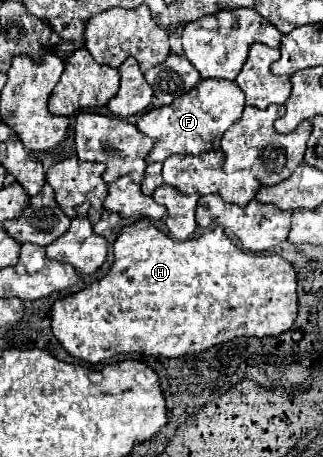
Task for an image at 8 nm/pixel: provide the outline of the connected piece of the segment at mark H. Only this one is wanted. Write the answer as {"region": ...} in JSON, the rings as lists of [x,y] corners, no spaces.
{"region":[[[140,219],[120,231],[110,271],[82,291],[54,301],[50,319],[54,337],[72,357],[100,363],[120,353],[182,357],[236,337],[274,337],[294,325],[296,301],[296,273],[280,255],[246,253],[222,229],[212,229],[196,239],[176,241],[158,231],[148,219]]]}

